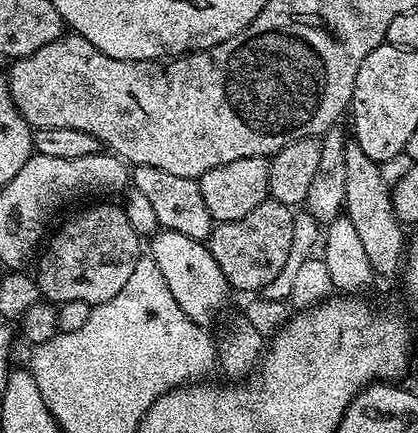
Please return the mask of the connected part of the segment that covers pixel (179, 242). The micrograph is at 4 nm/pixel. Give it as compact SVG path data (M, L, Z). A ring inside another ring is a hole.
M165 229L155 230L148 242L148 257L156 261L156 269L160 269L172 297L176 297L176 305L184 309L193 323L209 328L214 314L225 305L226 298L232 295L231 285L224 273L220 273L220 265L216 265L216 257L212 257L209 246L203 240L184 237L184 233Z

